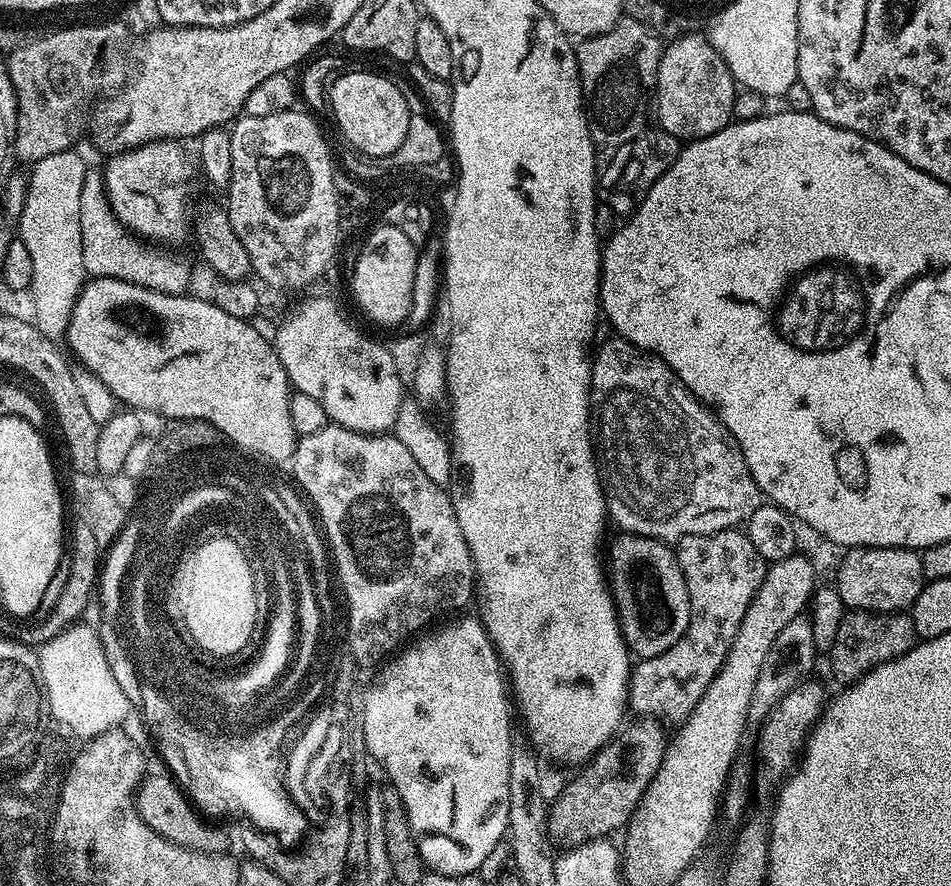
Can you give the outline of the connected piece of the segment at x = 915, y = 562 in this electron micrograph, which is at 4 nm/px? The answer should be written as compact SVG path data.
M848 548L836 568L834 587L845 609L866 613L904 612L925 586L920 552L911 548Z

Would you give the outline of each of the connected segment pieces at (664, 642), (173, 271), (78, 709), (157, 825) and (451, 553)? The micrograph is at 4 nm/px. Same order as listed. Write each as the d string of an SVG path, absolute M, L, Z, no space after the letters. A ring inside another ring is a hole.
M620 534L613 542L612 549L606 552L606 564L610 569L610 591L620 621L620 630L624 634L629 653L640 660L649 660L670 650L670 646L674 646L674 642L684 636L688 625L688 591L675 551L667 543L651 540L648 536Z
M89 170L82 182L82 206L80 207L80 229L82 230L82 262L84 271L89 277L113 276L115 280L128 280L131 284L140 284L154 292L164 292L167 296L179 296L185 291L188 276L168 256L159 256L151 252L132 232L121 224L120 219L112 212L112 203L108 200L108 191L104 188L104 177L99 171Z
M73 622L60 629L55 636L47 637L38 648L38 679L44 689L44 695L52 695L52 707L57 714L55 723L65 728L72 736L91 738L102 732L115 729L128 716L129 693L119 684L114 672L110 670L106 650L100 641L101 633L85 622Z
M149 775L141 783L135 798L136 810L146 822L146 826L150 826L150 830L154 830L159 836L170 842L181 844L183 848L192 848L196 852L224 854L229 851L227 830L219 828L216 825L219 823L209 822L205 819L193 807L188 796L181 791L171 775L151 776Z
M329 422L322 430L318 430L318 434L306 434L297 439L296 452L292 455L290 468L292 472L296 471L297 481L295 480L295 483L298 485L299 491L310 497L313 506L320 505L321 515L318 520L322 525L323 535L326 538L328 535L328 544L332 547L332 560L336 563L336 572L340 575L341 586L344 587L343 599L352 605L354 628L364 628L364 666L374 666L379 660L382 660L381 662L387 661L405 643L403 640L407 636L413 635L412 637L415 637L421 630L429 627L427 624L431 620L436 620L439 616L454 611L460 596L467 594L468 587L473 587L472 557L468 555L468 547L462 538L462 530L458 526L453 501L443 492L445 489L441 485L426 478L422 466L418 466L418 462L414 462L410 450L406 450L406 446L402 446L402 442L395 434L355 432L344 428L341 424Z

